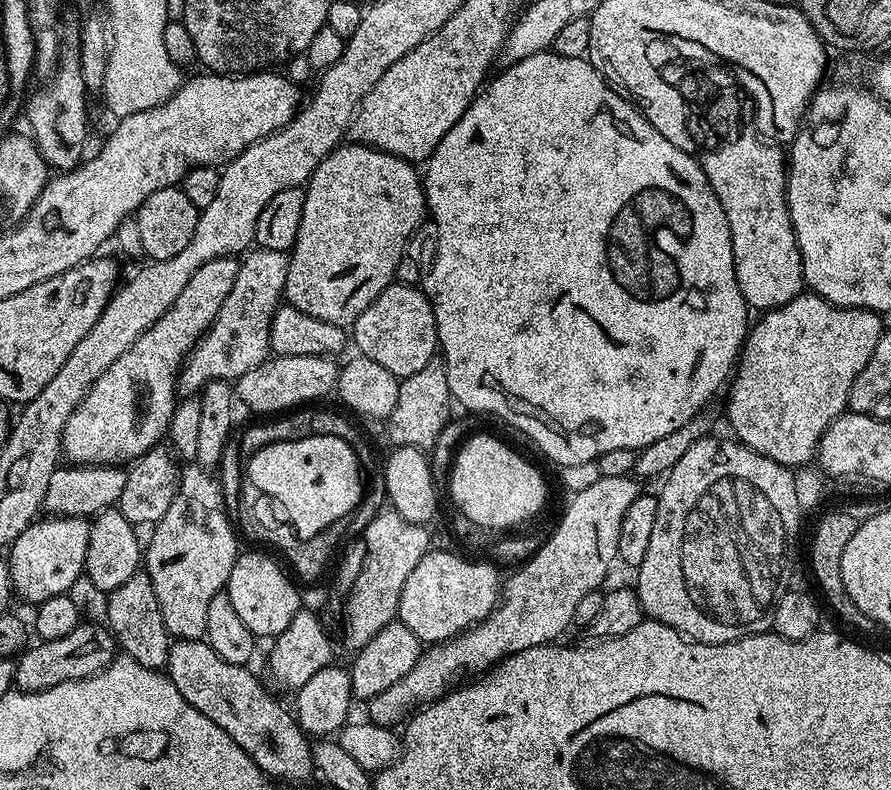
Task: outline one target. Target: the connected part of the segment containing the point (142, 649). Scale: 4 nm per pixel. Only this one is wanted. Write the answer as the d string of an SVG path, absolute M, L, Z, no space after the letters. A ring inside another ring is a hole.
M141 570L134 573L122 586L108 595L108 619L106 627L112 633L119 651L134 658L147 668L163 669L168 662L170 637L162 622L162 610L158 610L158 598L154 598L154 586L148 573Z

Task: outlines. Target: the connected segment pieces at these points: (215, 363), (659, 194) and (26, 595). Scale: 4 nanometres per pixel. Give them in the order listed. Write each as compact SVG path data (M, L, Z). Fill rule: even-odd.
M257 247L240 260L238 278L234 278L222 310L218 310L214 322L181 367L178 377L181 393L199 393L210 380L235 382L269 358L270 322L282 303L288 258L289 253Z
M554 51L530 54L530 58L522 58L522 62L507 65L496 77L493 75L476 93L468 109L454 122L454 126L438 142L432 157L426 161L422 168L422 183L424 186L424 203L430 213L431 223L436 226L436 239L434 241L434 255L430 267L425 271L422 281L422 291L427 296L434 322L436 323L436 339L439 351L442 353L446 378L450 382L450 394L457 405L469 408L472 412L489 412L492 416L501 416L508 424L513 424L524 436L529 436L556 466L578 466L578 462L599 461L606 450L626 450L627 448L639 450L658 442L658 438L666 438L666 434L674 434L686 422L705 411L704 403L719 390L725 387L726 381L733 375L739 361L740 353L744 347L744 338L750 327L750 309L742 298L742 290L734 274L734 254L730 242L730 226L726 222L726 210L722 210L722 202L714 194L706 174L702 170L700 161L692 152L678 150L667 138L662 138L654 126L644 117L644 113L631 99L625 98L617 89L613 88L604 75L587 60L587 58L562 58Z
M53 516L29 524L6 552L13 593L21 596L29 606L67 594L75 580L84 575L89 542L90 523L82 516Z

